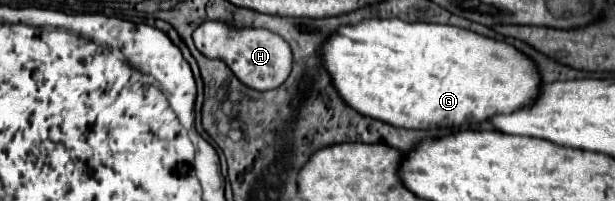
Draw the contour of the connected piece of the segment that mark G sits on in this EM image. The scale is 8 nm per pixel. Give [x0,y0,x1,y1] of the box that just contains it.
[321,18,541,130]

